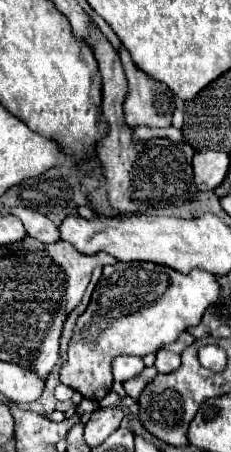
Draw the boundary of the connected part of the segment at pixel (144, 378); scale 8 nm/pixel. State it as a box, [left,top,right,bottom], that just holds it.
[123,366,157,400]

